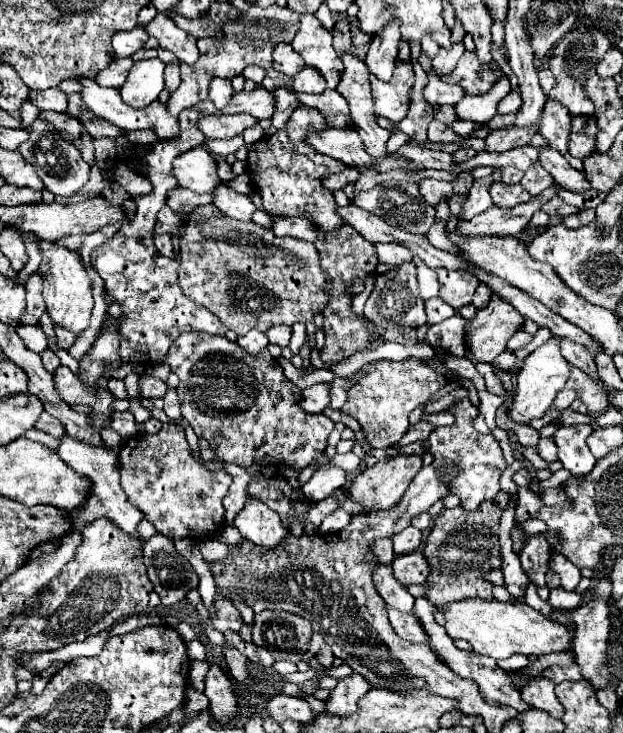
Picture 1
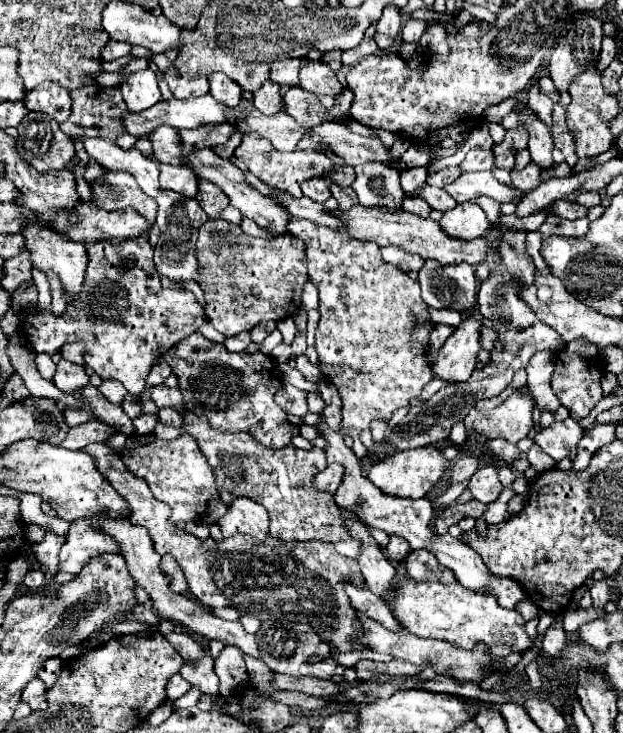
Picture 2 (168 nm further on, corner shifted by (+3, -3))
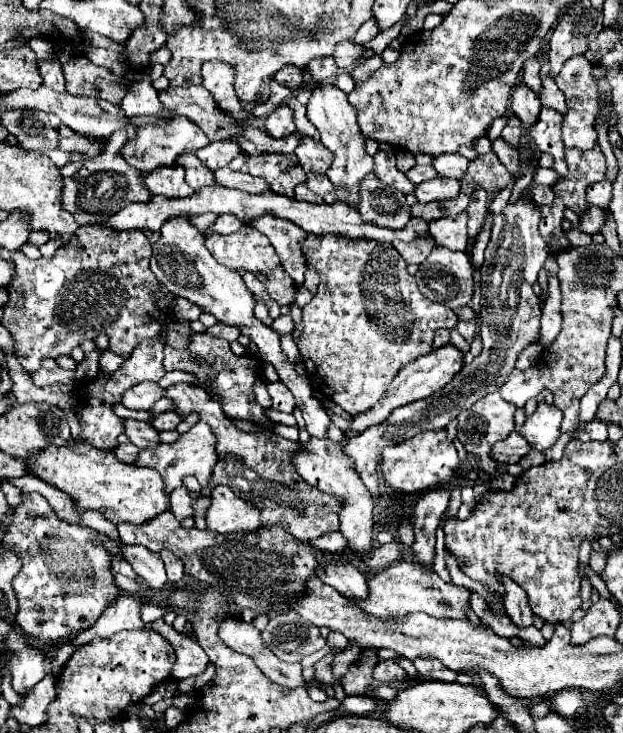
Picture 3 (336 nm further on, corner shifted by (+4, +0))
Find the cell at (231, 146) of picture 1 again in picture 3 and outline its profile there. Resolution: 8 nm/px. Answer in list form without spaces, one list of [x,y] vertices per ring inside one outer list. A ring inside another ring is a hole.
[[[221,140],[221,142],[211,142],[205,148],[201,148],[201,152],[195,152],[197,158],[209,168],[221,168],[227,166],[235,156],[239,156],[239,148],[233,140]]]

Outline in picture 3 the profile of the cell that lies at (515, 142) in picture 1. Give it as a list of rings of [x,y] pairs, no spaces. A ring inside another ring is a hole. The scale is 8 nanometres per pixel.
[[[441,154],[441,156],[435,156],[431,166],[435,168],[435,172],[439,176],[453,176],[457,180],[461,180],[461,176],[465,174],[467,166],[469,166],[469,160],[461,154]]]

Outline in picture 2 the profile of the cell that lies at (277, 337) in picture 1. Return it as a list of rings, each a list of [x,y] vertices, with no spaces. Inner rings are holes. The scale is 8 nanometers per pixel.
[[[260,323],[260,325],[250,333],[250,335],[252,335],[252,341],[254,341],[254,343],[262,343],[274,329],[276,329],[276,323]]]

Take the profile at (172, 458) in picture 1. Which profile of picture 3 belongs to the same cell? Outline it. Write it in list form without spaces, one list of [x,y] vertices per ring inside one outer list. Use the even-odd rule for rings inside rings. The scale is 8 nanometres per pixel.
[[[203,420],[197,422],[189,432],[181,434],[177,442],[173,444],[159,444],[155,448],[149,450],[141,450],[139,458],[137,458],[137,466],[145,466],[145,468],[153,468],[161,474],[163,482],[165,482],[165,492],[171,494],[177,486],[183,486],[183,478],[185,476],[195,476],[199,480],[199,484],[205,488],[213,468],[217,464],[217,448],[215,448],[217,438],[213,438],[213,432],[209,428],[209,424],[205,424]]]

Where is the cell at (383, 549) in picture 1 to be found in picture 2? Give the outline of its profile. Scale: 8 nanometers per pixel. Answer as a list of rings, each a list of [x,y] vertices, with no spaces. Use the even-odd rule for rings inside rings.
[[[350,539],[350,541],[336,543],[336,551],[338,551],[340,555],[346,555],[346,557],[356,559],[356,557],[358,557],[358,551],[362,551],[362,549],[358,549],[358,543],[354,543],[354,539]]]

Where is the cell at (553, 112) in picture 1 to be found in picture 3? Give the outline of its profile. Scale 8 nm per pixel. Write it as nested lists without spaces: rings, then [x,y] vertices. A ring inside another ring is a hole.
[[[535,58],[529,60],[529,64],[525,64],[525,68],[523,68],[523,82],[525,82],[533,92],[539,92],[539,90],[541,90],[539,68],[541,68],[541,64],[539,64]]]

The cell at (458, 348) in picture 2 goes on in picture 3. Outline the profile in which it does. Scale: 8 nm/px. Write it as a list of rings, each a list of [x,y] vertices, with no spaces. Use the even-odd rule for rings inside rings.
[[[447,344],[439,350],[433,350],[417,360],[413,360],[413,364],[407,364],[405,368],[401,368],[401,372],[397,374],[397,380],[393,380],[393,384],[389,384],[389,392],[385,392],[385,396],[381,396],[381,400],[369,408],[369,412],[361,412],[357,416],[353,416],[349,428],[343,432],[345,438],[353,438],[353,436],[359,436],[365,428],[369,426],[377,426],[381,422],[385,422],[389,418],[389,414],[403,406],[403,404],[409,404],[409,402],[415,402],[415,400],[421,400],[421,398],[427,398],[427,396],[433,396],[435,392],[439,392],[447,382],[453,380],[453,376],[463,368],[463,352],[457,350],[455,346]]]

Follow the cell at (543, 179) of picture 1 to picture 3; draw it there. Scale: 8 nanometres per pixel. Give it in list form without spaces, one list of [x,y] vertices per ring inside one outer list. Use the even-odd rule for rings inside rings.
[[[501,136],[493,140],[493,152],[499,156],[499,160],[505,164],[505,168],[513,174],[519,176],[521,174],[521,162],[519,162],[519,150],[513,148],[513,144],[509,144],[507,140],[503,140]]]

